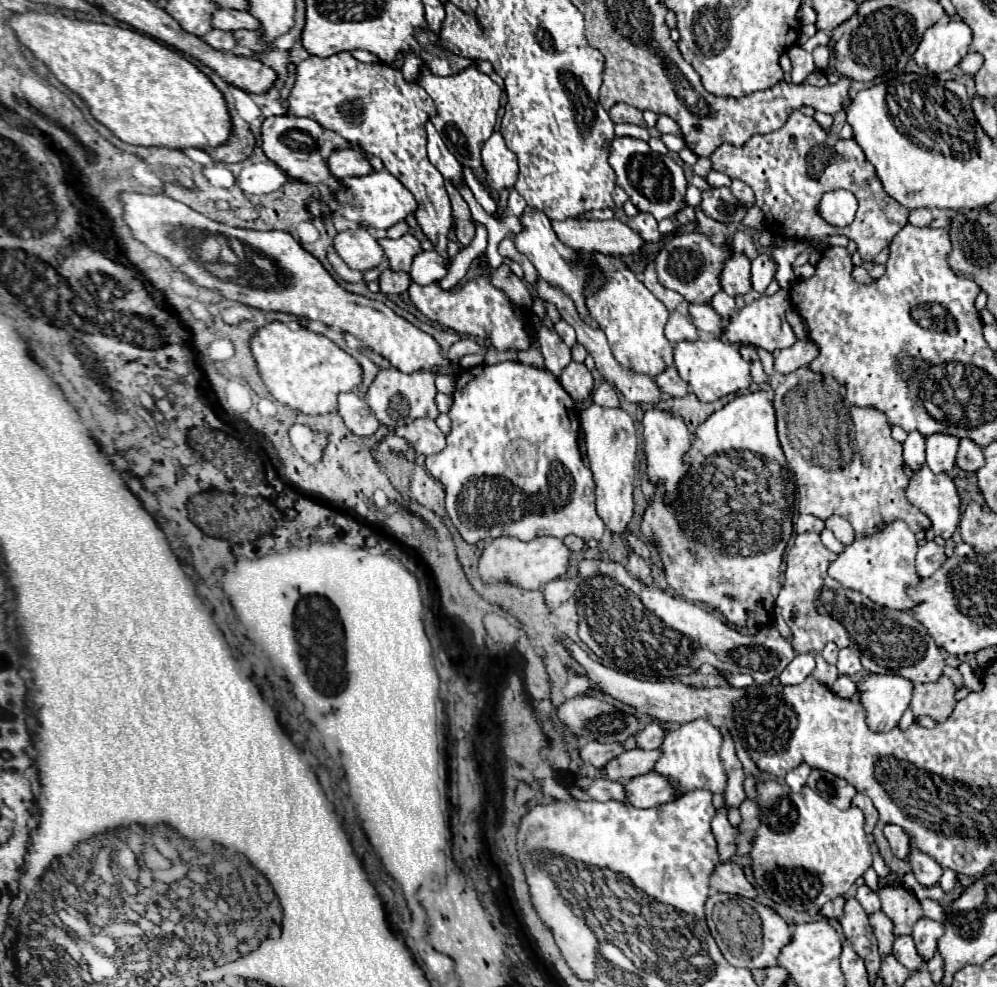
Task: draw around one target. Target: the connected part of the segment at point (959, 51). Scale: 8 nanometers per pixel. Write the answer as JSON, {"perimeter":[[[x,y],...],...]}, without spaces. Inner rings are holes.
{"perimeter":[[[950,18],[930,26],[914,54],[918,66],[940,74],[952,70],[966,54],[972,44],[972,30],[960,18]]]}

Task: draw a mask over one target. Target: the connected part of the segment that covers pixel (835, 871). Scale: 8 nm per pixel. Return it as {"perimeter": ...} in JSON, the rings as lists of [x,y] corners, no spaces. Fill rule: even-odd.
{"perimeter":[[[758,782],[756,792],[764,812],[750,858],[756,884],[774,902],[798,912],[816,914],[828,900],[844,896],[872,866],[860,808],[850,806],[848,810],[838,810],[808,786],[794,794],[786,784]]]}

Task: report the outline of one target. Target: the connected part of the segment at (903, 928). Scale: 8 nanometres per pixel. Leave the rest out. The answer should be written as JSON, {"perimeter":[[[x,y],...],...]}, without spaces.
{"perimeter":[[[890,884],[876,890],[876,894],[882,902],[882,912],[894,922],[894,934],[910,936],[914,924],[924,916],[914,892],[902,884]]]}

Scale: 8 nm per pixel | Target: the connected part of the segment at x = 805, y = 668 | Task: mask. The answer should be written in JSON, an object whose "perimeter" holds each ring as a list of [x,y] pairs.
{"perimeter":[[[798,654],[790,664],[784,674],[780,674],[780,684],[782,686],[796,686],[804,682],[814,670],[814,654]]]}

